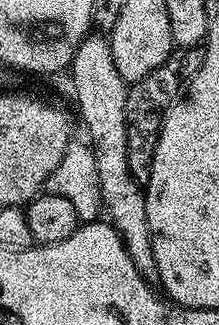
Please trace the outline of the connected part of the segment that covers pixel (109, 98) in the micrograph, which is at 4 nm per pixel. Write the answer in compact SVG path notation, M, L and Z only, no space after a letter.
M94 31L76 47L68 70L74 84L74 97L78 100L78 113L86 124L85 136L90 150L96 155L96 175L100 183L102 207L109 224L120 235L128 255L148 283L158 281L158 268L152 251L152 235L148 227L148 211L143 186L130 170L130 140L126 122L128 83L116 71L116 59L112 59L109 36Z

